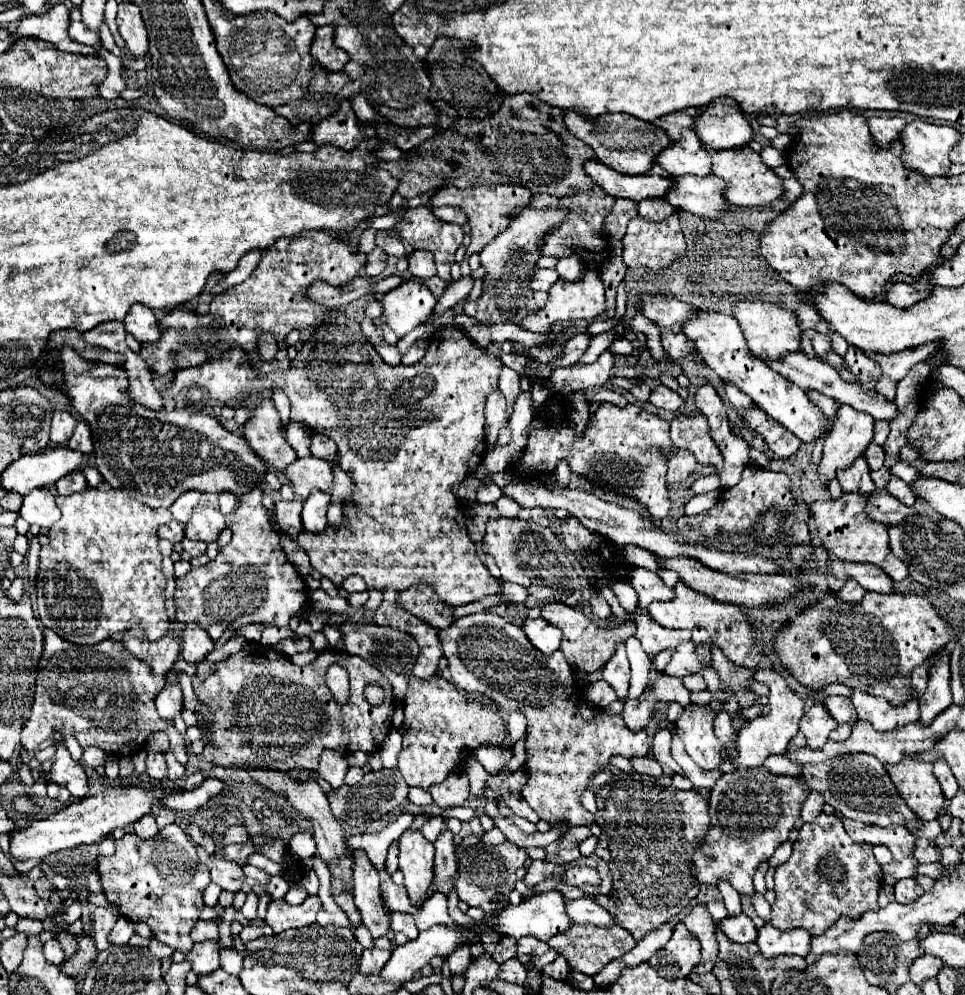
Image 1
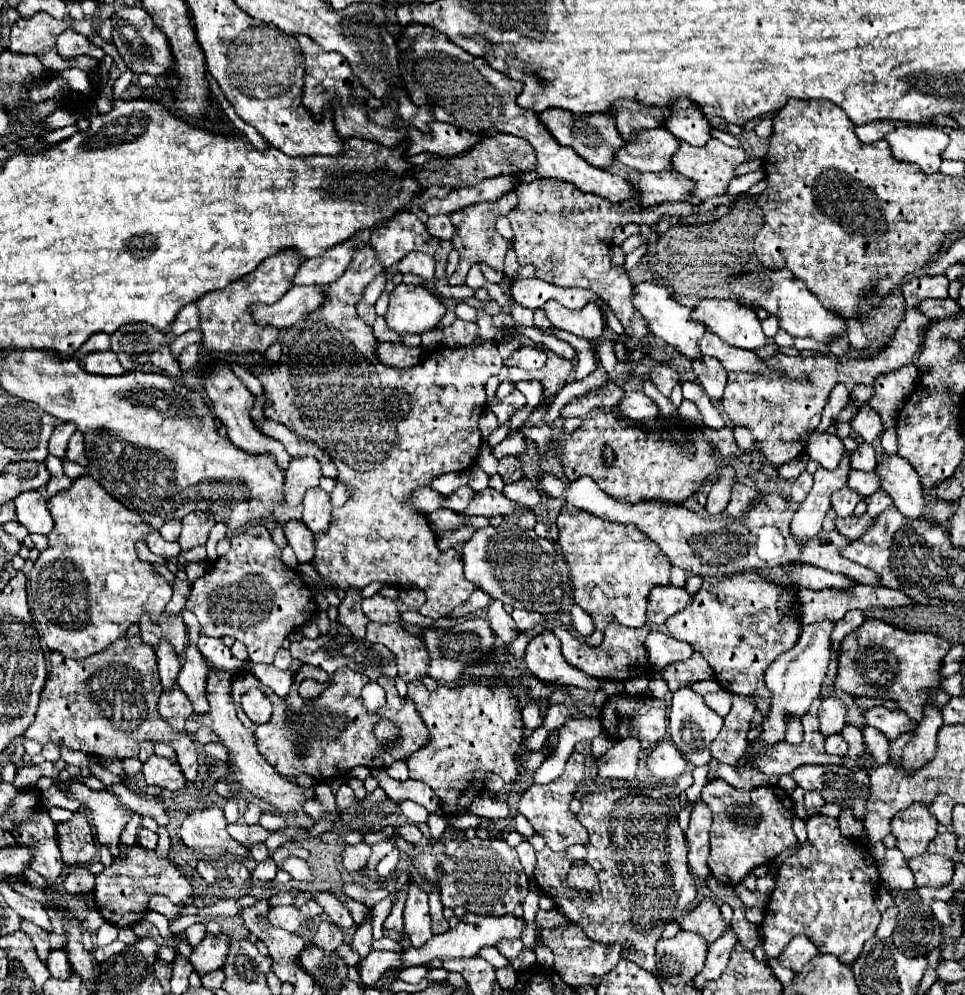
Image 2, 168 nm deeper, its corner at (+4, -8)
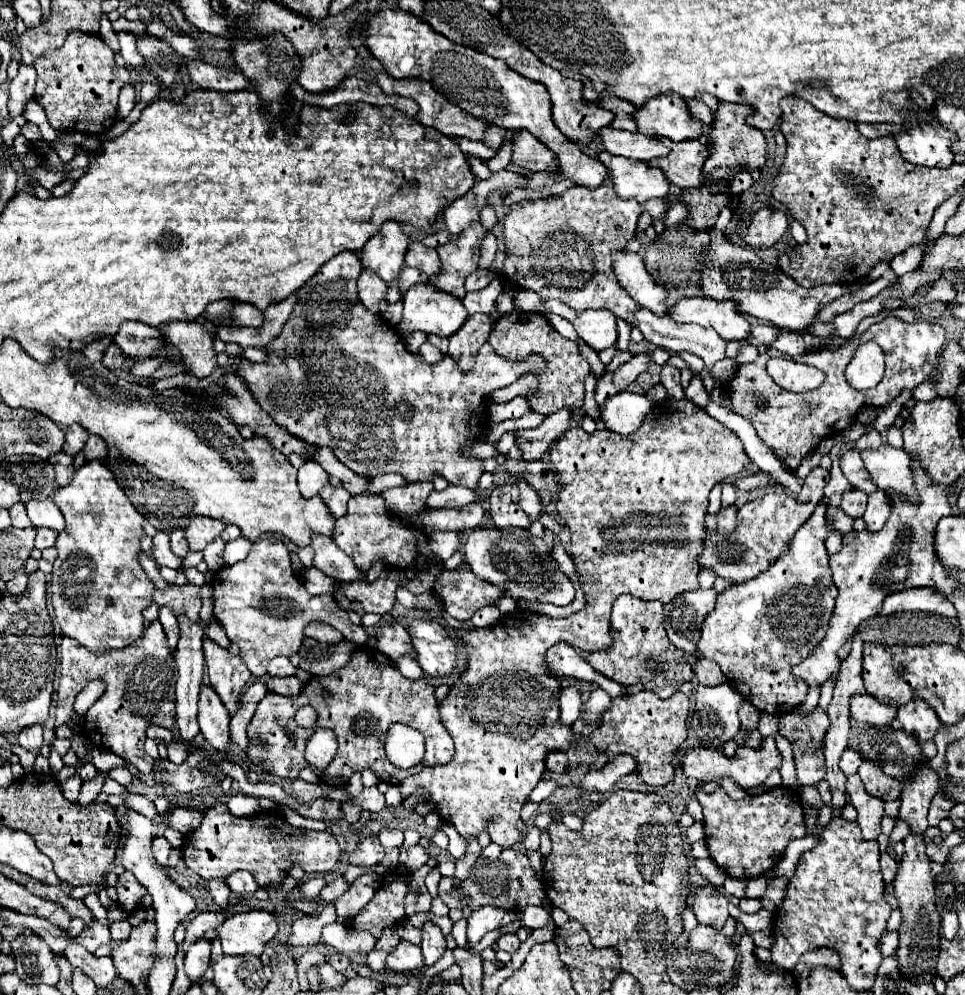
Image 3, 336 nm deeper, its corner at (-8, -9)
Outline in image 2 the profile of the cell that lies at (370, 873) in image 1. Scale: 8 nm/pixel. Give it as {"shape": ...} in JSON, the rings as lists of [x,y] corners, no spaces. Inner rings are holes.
{"shape":[[[355,844],[355,846],[347,846],[343,852],[343,866],[347,868],[347,872],[355,874],[361,872],[363,866],[367,864],[371,856],[371,848],[367,844]]]}

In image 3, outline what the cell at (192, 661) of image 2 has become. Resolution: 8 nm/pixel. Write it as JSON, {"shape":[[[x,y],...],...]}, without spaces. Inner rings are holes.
{"shape":[[[201,685],[199,693],[199,727],[209,745],[219,751],[227,751],[231,745],[229,739],[229,713],[223,707],[219,695],[211,685]]]}

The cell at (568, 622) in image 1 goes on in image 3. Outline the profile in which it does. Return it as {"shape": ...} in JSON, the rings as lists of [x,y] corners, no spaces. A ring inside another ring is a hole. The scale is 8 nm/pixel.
{"shape":[[[621,595],[613,604],[611,612],[611,647],[607,647],[605,651],[595,651],[595,653],[589,653],[587,657],[587,663],[599,671],[601,675],[629,687],[629,685],[635,685],[635,683],[641,683],[645,689],[649,691],[655,691],[661,699],[667,699],[669,695],[673,695],[681,683],[685,681],[691,681],[691,667],[687,667],[687,659],[683,655],[681,649],[677,649],[665,629],[663,629],[663,603],[659,601],[641,601],[637,597],[631,597],[631,595]]]}

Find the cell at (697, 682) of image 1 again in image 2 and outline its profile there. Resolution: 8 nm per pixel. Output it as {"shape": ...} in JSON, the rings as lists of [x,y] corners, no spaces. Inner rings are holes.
{"shape":[[[719,690],[715,694],[707,694],[705,702],[719,714],[719,716],[727,716],[731,710],[731,694],[727,690]]]}

